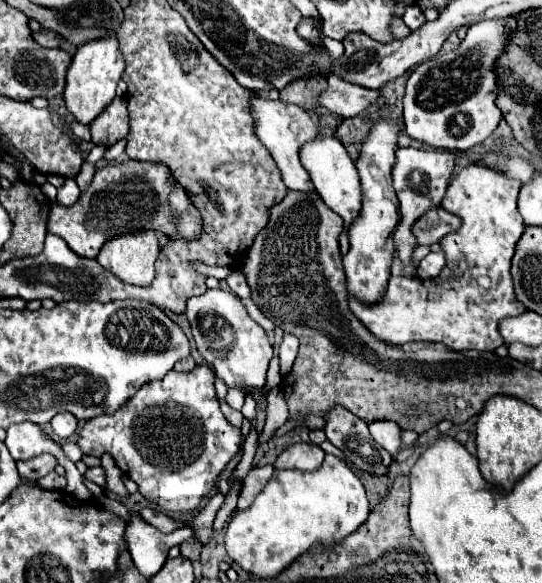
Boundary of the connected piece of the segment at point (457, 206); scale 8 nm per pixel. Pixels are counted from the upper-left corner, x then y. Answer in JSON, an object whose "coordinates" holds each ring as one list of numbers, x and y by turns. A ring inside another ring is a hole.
{"coordinates":[[469,163,463,167,463,171,451,179,441,203,445,211,461,217,457,233,449,233,439,241,441,251,445,253,445,267,441,273,427,281,391,277,381,303,367,307,349,297,351,311,375,337,393,345,433,341,443,343,453,351,495,351,501,347,499,321,525,311,515,299,509,273,515,245,525,231,525,223,517,211,519,189,519,181,505,177,483,163]]}

